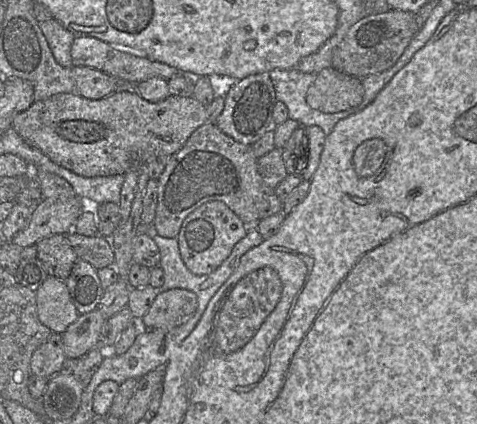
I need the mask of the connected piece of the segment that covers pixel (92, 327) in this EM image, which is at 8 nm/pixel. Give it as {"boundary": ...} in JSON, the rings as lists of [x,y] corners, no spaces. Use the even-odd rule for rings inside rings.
{"boundary":[[[98,309],[79,315],[62,333],[62,344],[67,359],[79,360],[98,347],[106,318]]]}

